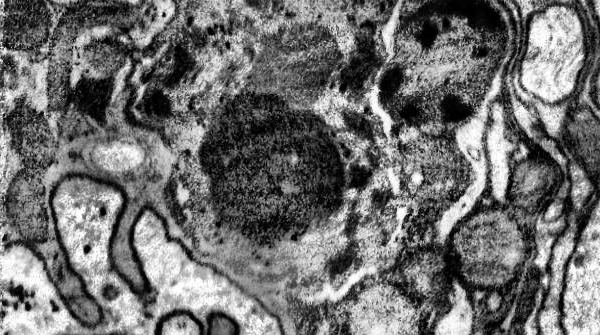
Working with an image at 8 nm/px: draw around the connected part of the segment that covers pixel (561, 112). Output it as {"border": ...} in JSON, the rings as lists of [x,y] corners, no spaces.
{"border":[[[513,72],[513,86],[515,86],[515,94],[519,96],[519,100],[537,114],[537,118],[539,118],[545,134],[551,136],[551,138],[553,138],[553,136],[563,138],[563,136],[565,136],[565,124],[567,124],[567,120],[569,120],[571,102],[573,102],[573,100],[567,98],[567,100],[557,102],[557,104],[545,104],[545,102],[537,100],[535,96],[531,96],[529,92],[525,92],[525,90],[521,88],[519,78],[517,78],[517,72]]]}

